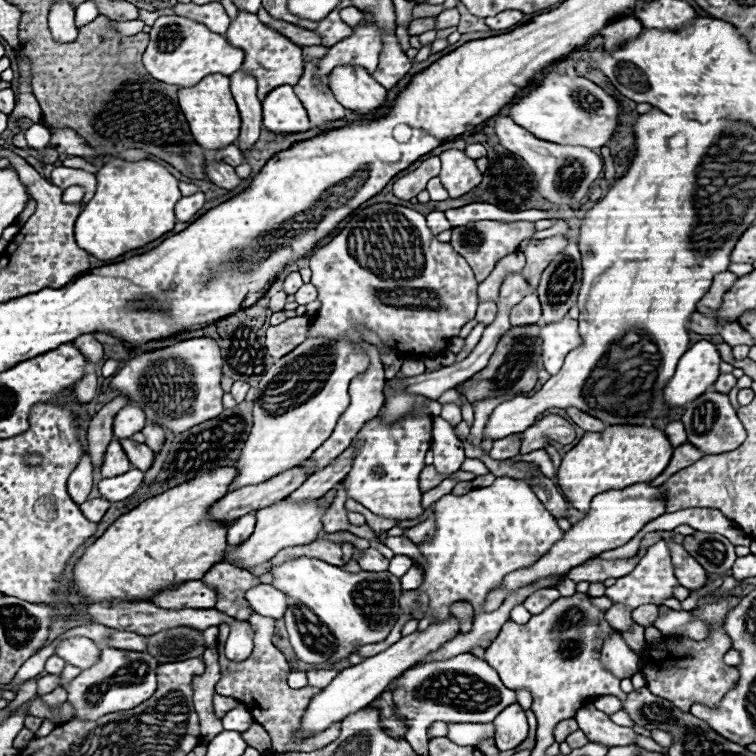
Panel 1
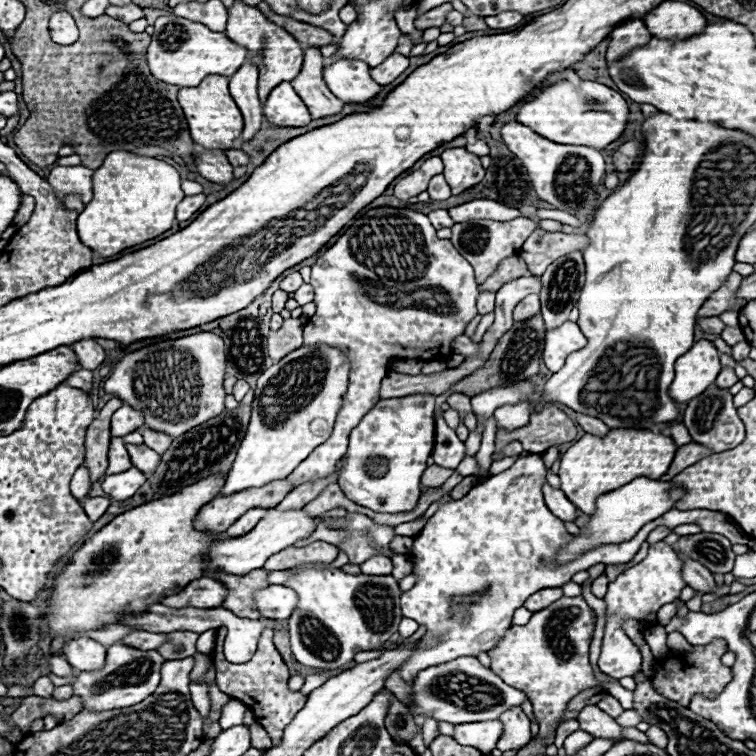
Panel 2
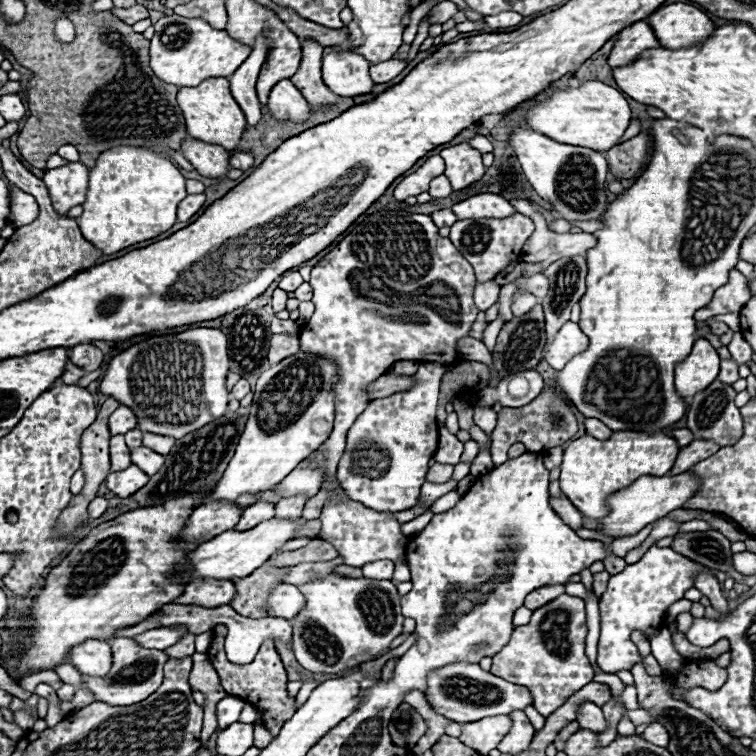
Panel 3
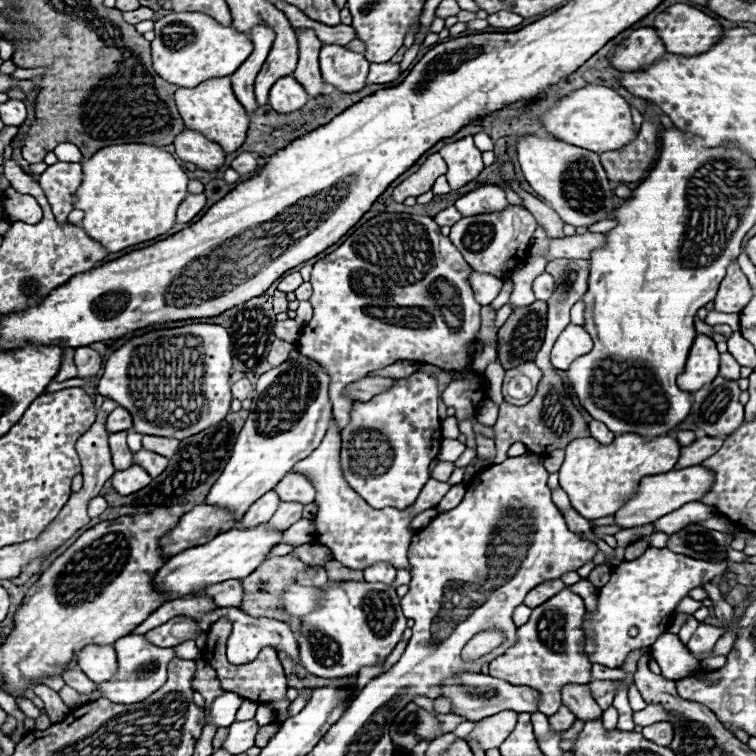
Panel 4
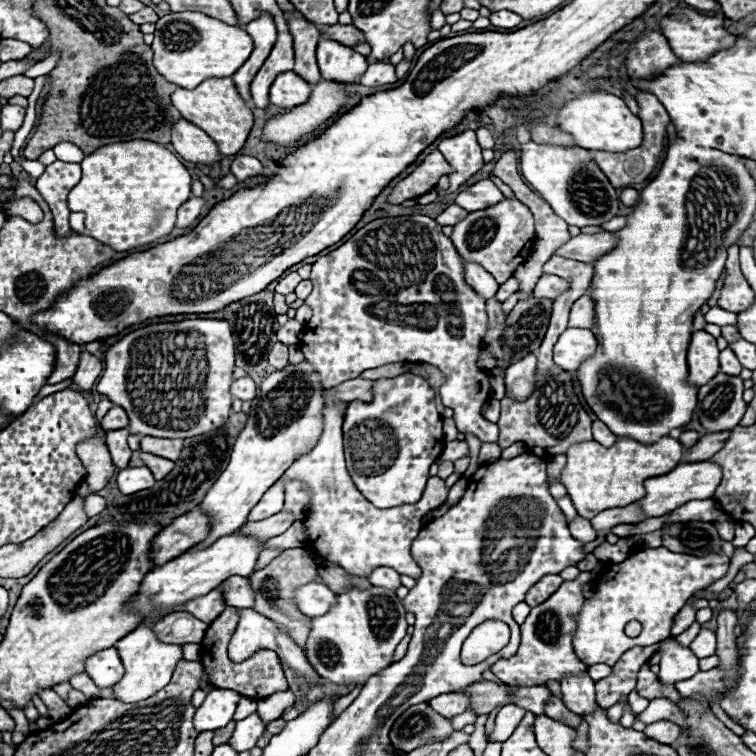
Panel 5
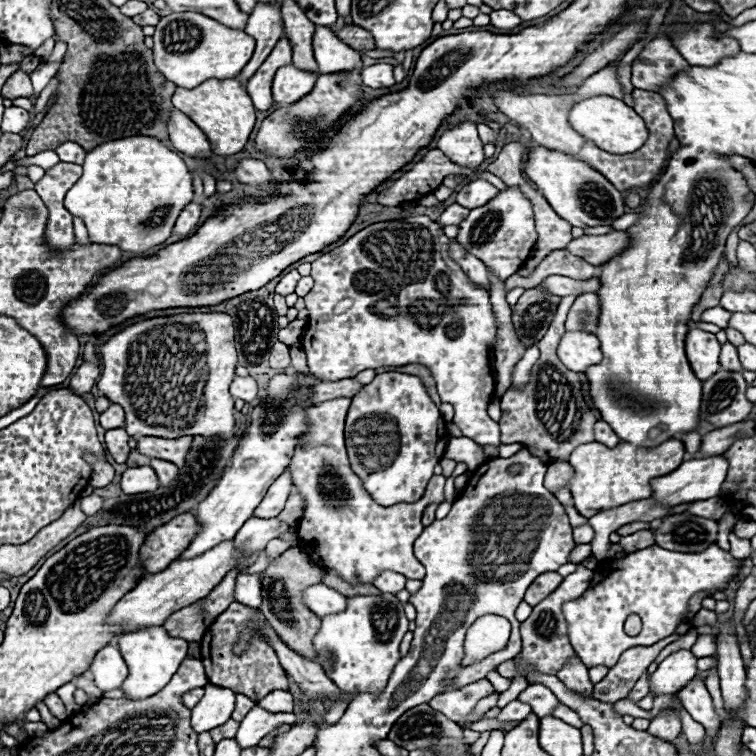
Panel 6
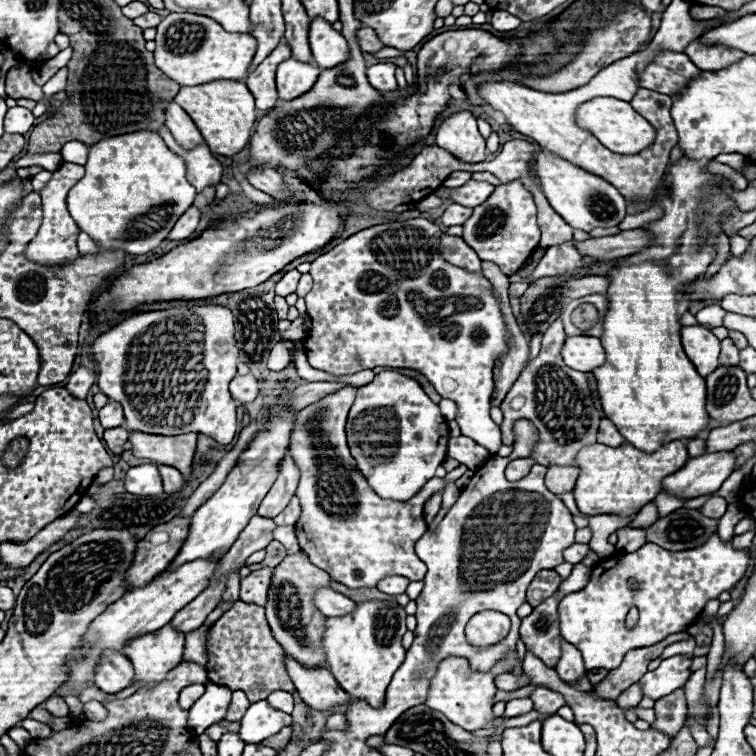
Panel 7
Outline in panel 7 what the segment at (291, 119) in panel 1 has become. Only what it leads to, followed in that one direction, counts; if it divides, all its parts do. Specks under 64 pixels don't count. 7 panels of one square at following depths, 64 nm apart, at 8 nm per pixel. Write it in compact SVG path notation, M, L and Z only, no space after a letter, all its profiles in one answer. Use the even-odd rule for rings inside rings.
M294 58L284 60L276 72L278 98L280 100L298 98L300 94L308 92L314 86L318 74L320 74L320 68L314 64L304 64Z

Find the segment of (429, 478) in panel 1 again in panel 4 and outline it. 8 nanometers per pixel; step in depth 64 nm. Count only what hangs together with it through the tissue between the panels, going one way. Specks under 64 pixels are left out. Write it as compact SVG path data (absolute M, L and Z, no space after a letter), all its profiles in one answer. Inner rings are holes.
M438 462L438 464L434 466L434 470L432 470L430 476L432 476L434 480L444 480L444 482L448 482L452 470L454 470L454 464L450 464L450 462Z

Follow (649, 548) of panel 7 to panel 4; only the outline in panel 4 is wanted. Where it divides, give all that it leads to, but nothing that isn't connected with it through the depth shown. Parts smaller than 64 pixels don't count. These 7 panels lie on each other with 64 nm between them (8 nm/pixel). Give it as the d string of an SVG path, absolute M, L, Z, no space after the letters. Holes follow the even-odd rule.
M648 548L638 560L622 562L612 570L608 584L600 590L594 616L584 618L584 632L588 634L590 628L594 628L596 634L596 652L590 656L590 662L602 664L606 668L620 668L630 652L642 646L652 646L652 642L656 642L656 638L666 632L670 624L668 618L672 616L676 604L686 598L692 588L710 582L722 572L726 572L726 562L694 560L668 548ZM634 626L640 630L636 638L628 634L628 630Z

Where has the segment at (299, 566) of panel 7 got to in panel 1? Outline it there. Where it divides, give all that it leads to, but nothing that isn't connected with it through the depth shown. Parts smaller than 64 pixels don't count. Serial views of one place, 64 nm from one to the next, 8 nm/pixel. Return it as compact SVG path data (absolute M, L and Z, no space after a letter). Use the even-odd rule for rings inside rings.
M218 562L204 574L202 582L218 592L214 606L216 610L238 620L246 620L252 614L252 608L244 600L244 592L260 584L254 574L246 570L236 570L236 566L228 562Z

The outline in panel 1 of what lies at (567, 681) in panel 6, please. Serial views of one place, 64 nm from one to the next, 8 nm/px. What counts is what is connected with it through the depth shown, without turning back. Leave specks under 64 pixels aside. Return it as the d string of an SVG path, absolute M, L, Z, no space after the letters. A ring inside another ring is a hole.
M592 704L582 706L576 712L576 722L584 734L588 734L590 742L602 742L604 746L632 746L636 744L636 732L626 726L616 726L608 714L596 710Z

